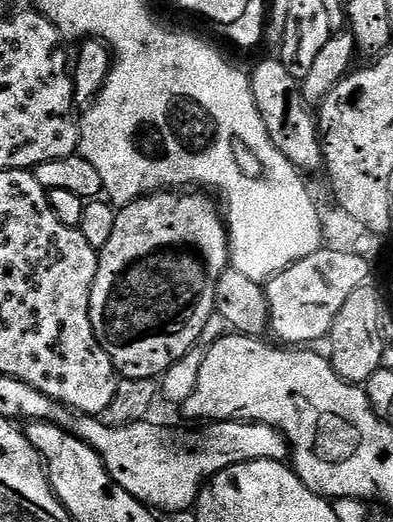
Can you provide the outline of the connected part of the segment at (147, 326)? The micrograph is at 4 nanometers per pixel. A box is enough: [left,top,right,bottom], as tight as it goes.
[89,191,230,378]

